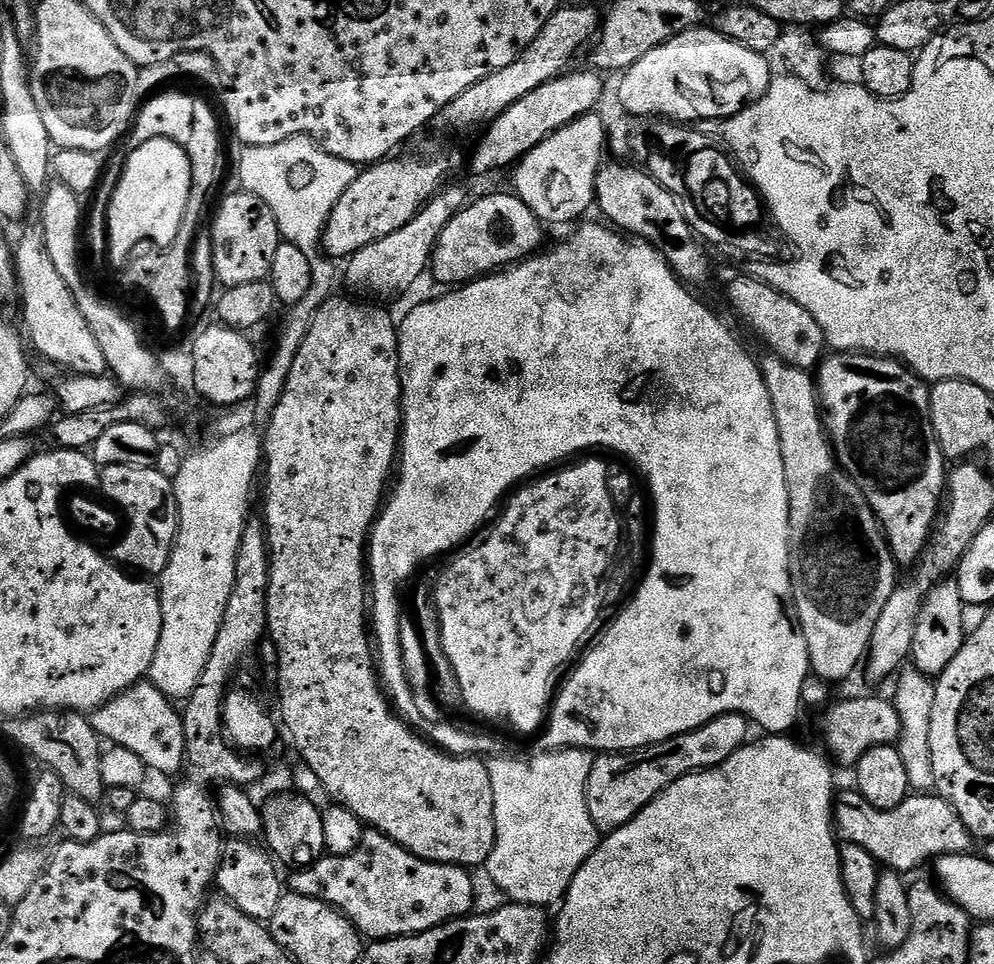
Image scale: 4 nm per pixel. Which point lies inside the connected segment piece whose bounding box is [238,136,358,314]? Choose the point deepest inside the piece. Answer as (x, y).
(301, 183)

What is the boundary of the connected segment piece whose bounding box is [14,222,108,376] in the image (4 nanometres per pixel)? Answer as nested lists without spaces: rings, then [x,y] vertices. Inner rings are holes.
[[[38,222],[23,225],[24,233],[20,241],[14,244],[14,267],[18,296],[24,299],[24,324],[28,327],[27,339],[52,364],[61,364],[69,368],[69,373],[78,376],[103,376],[108,363],[102,354],[102,348],[90,334],[90,326],[86,326],[86,318],[82,318],[82,310],[76,297],[62,282],[62,276],[50,262],[50,254],[46,250],[46,234],[44,227]]]

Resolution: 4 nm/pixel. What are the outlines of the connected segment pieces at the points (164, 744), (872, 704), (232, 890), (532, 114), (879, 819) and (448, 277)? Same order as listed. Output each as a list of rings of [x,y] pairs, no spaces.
[[[151,681],[133,684],[114,699],[89,715],[93,730],[105,741],[110,740],[127,752],[134,748],[186,748],[182,714]]]
[[[860,696],[857,700],[840,700],[824,716],[824,744],[829,752],[827,755],[844,768],[851,769],[860,761],[862,754],[866,754],[874,746],[895,745],[899,738],[900,719],[891,699]]]
[[[235,839],[223,845],[215,887],[219,895],[234,902],[234,906],[238,906],[242,914],[250,914],[250,918],[261,922],[270,922],[274,918],[274,910],[278,910],[278,902],[286,895],[285,885],[284,888],[280,885],[280,876],[276,873],[277,861],[251,839]]]
[[[590,68],[582,72],[576,71],[569,71],[549,83],[544,83],[492,121],[483,133],[485,136],[482,142],[477,146],[473,156],[470,156],[469,170],[471,168],[476,175],[484,176],[500,168],[509,169],[549,135],[578,117],[595,111],[598,106],[596,104],[604,92],[605,79]]]
[[[851,790],[834,804],[834,832],[844,844],[853,844],[866,850],[876,860],[877,865],[885,869],[893,868],[896,872],[912,872],[924,863],[935,862],[942,856],[958,856],[969,851],[974,844],[974,837],[968,827],[958,818],[953,810],[938,794],[912,794],[908,799],[893,808],[875,808],[866,802],[858,790]]]
[[[507,190],[507,192],[492,192],[481,200],[475,200],[467,203],[456,216],[450,218],[450,222],[446,223],[445,229],[432,248],[430,276],[432,274],[440,284],[452,284],[448,286],[471,284],[473,280],[478,280],[482,276],[491,276],[493,272],[510,268],[513,264],[520,264],[545,247],[545,225],[531,212],[530,206],[524,204],[517,195]]]

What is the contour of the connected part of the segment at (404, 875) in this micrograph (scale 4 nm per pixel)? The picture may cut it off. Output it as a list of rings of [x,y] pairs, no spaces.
[[[388,846],[384,860],[388,863],[388,873],[384,876],[384,885],[372,880],[360,864],[347,868],[343,859],[331,854],[320,858],[316,863],[298,874],[290,884],[291,891],[299,896],[318,898],[327,904],[333,904],[339,912],[347,916],[355,926],[357,933],[369,941],[393,940],[395,936],[416,936],[431,928],[447,924],[449,920],[463,918],[473,911],[472,875],[463,866],[449,866],[431,862],[400,860],[399,847]]]

